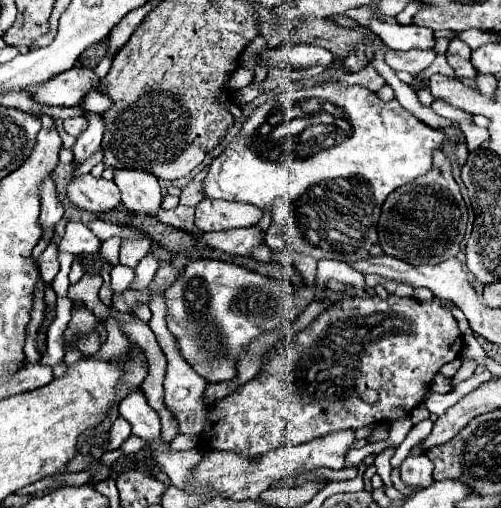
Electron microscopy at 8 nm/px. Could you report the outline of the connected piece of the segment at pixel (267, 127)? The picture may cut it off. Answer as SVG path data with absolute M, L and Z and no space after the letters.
M321 81L315 83L313 87L305 87L299 91L283 91L271 99L267 99L263 105L259 105L251 117L243 123L241 131L235 135L235 139L223 149L223 153L213 159L211 169L203 181L205 185L205 195L213 197L213 199L225 199L225 201L239 201L239 203L251 203L257 205L259 209L267 209L273 213L273 223L271 223L271 231L279 229L279 233L265 233L265 243L271 249L297 249L303 253L309 253L313 259L337 259L337 261L357 261L357 259L365 259L365 257L375 257L375 255L383 255L379 241L377 241L377 221L379 221L379 213L381 213L381 205L387 199L387 195L391 191L395 191L397 187L425 175L431 169L431 149L441 149L447 143L447 137L441 131L435 131L431 127L427 127L423 121L419 121L417 117L413 117L407 109L403 109L399 105L397 99L383 103L377 93L361 87L361 85L349 85L345 81Z

